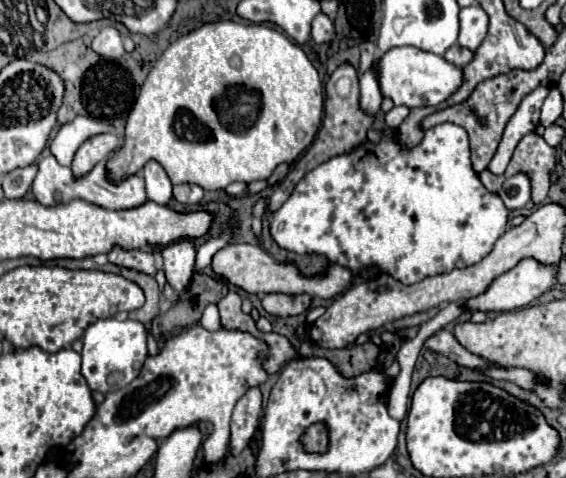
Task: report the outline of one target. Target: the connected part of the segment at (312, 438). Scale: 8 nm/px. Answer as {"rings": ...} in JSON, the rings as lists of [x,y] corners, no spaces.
{"rings":[[[312,424],[302,436],[302,444],[304,448],[308,448],[308,452],[326,452],[328,436],[326,436],[324,424]]]}

